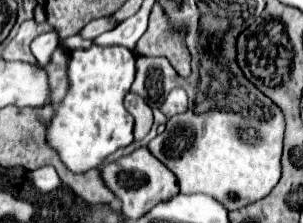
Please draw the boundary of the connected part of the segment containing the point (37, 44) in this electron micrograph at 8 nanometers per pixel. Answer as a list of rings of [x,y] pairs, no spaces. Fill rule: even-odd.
[[[54,30],[46,32],[46,34],[40,34],[32,40],[30,50],[32,50],[38,64],[46,64],[50,60],[50,54],[58,48],[58,40],[60,40],[58,32],[54,32]]]

